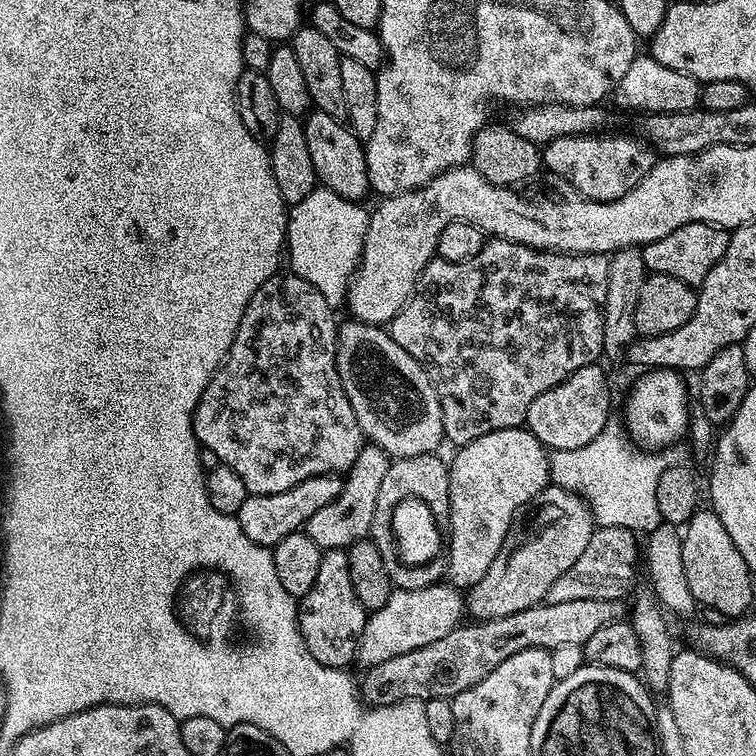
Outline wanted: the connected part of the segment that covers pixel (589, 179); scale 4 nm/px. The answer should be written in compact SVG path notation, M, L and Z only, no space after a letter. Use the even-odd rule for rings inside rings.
M593 134L591 136L563 136L554 138L549 144L543 145L542 164L549 172L557 172L572 184L576 193L580 193L591 200L617 200L622 198L650 170L655 166L658 159L657 153L643 139L635 140L632 136L604 136L608 134Z

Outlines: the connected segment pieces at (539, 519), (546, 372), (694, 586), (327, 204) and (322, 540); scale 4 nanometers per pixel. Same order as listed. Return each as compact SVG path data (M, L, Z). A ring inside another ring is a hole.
M555 486L543 488L530 511L525 520L520 518L513 523L482 582L467 589L466 612L473 621L506 618L506 614L518 614L518 610L541 603L550 586L578 562L590 543L594 531L592 510L580 493Z
M489 239L482 246L482 250L478 250L478 254L474 254L474 258L466 258L466 262L446 262L445 260L434 258L427 266L420 271L420 279L416 281L416 288L412 292L411 298L404 304L404 309L390 321L390 331L394 342L398 342L398 346L402 346L402 350L406 350L406 354L410 354L416 359L420 365L426 370L426 374L432 380L432 385L436 388L438 394L438 402L442 406L442 414L444 415L444 434L449 441L453 440L453 445L459 446L469 444L474 438L482 438L482 434L490 434L494 430L506 430L507 428L518 428L524 424L526 414L530 410L530 402L534 402L534 398L538 398L538 394L546 394L546 390L550 390L554 386L558 386L566 378L570 378L570 374L574 370L582 370L582 366L590 366L597 363L601 359L604 350L604 303L606 302L606 282L608 281L608 262L609 257L604 254L573 254L571 252L549 252L543 248L531 248L525 244L518 242L510 242L509 240Z
M701 507L688 521L682 535L683 569L697 605L714 607L727 618L743 617L753 607L754 573L746 566L738 546L734 546L734 538L726 534L726 526L722 526L718 514L711 507Z
M317 186L302 202L287 209L288 235L286 260L292 263L291 271L301 276L314 290L326 298L328 305L339 309L348 299L348 285L360 264L362 246L368 229L369 209L363 203L342 198L334 190Z
M365 443L364 449L358 454L358 458L354 458L354 466L348 469L343 477L344 485L338 494L338 498L334 498L334 502L330 502L330 506L322 506L322 510L318 510L318 514L310 514L310 518L304 523L302 531L310 538L314 538L314 542L322 550L329 548L343 548L347 550L352 544L365 539L372 531L374 510L378 506L378 490L382 486L382 478L386 478L386 470L389 463L390 458L381 448Z

